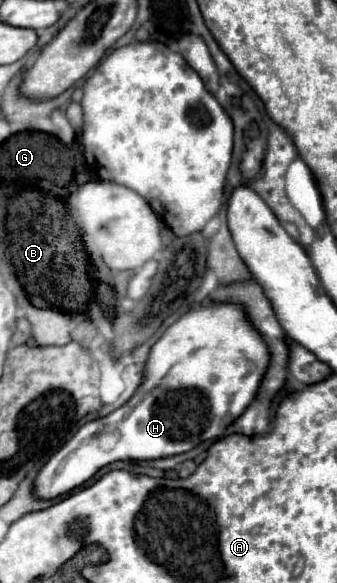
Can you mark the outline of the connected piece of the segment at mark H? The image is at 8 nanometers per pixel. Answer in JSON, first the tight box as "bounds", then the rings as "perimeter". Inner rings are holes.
{"bounds":[33,304,269,500],"perimeter":[[[201,304],[185,312],[165,334],[153,344],[143,370],[143,382],[129,402],[115,412],[83,424],[77,434],[67,440],[37,472],[33,480],[33,496],[37,500],[59,498],[73,488],[91,480],[103,466],[119,460],[157,460],[193,450],[197,444],[221,438],[225,428],[255,398],[259,382],[269,362],[269,350],[263,338],[249,324],[245,312],[233,304]]]}

